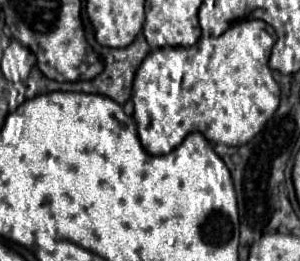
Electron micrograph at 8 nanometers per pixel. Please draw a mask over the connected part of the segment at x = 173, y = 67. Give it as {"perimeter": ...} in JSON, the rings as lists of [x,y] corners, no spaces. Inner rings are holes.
{"perimeter":[[[240,20],[232,24],[222,36],[200,38],[190,48],[158,48],[152,50],[140,64],[132,100],[134,100],[134,120],[138,124],[138,138],[148,154],[168,154],[172,152],[186,134],[200,132],[206,140],[226,146],[242,146],[250,142],[264,124],[272,118],[280,102],[280,86],[268,68],[270,50],[274,46],[274,30],[262,20]]]}

